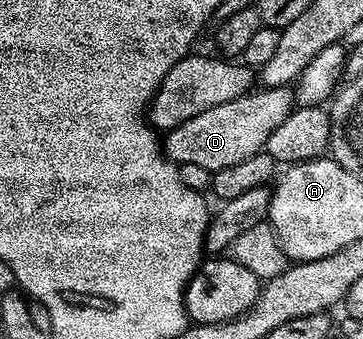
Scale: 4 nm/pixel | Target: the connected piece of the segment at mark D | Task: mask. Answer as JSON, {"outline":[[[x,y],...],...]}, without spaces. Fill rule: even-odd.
{"outline":[[[287,87],[255,88],[249,94],[228,100],[228,104],[216,104],[216,108],[208,108],[208,112],[200,112],[200,116],[192,116],[192,120],[184,120],[184,124],[165,131],[164,153],[178,166],[196,164],[211,172],[232,168],[232,164],[240,164],[240,160],[248,160],[248,156],[263,153],[268,136],[295,106],[293,93]]]}

